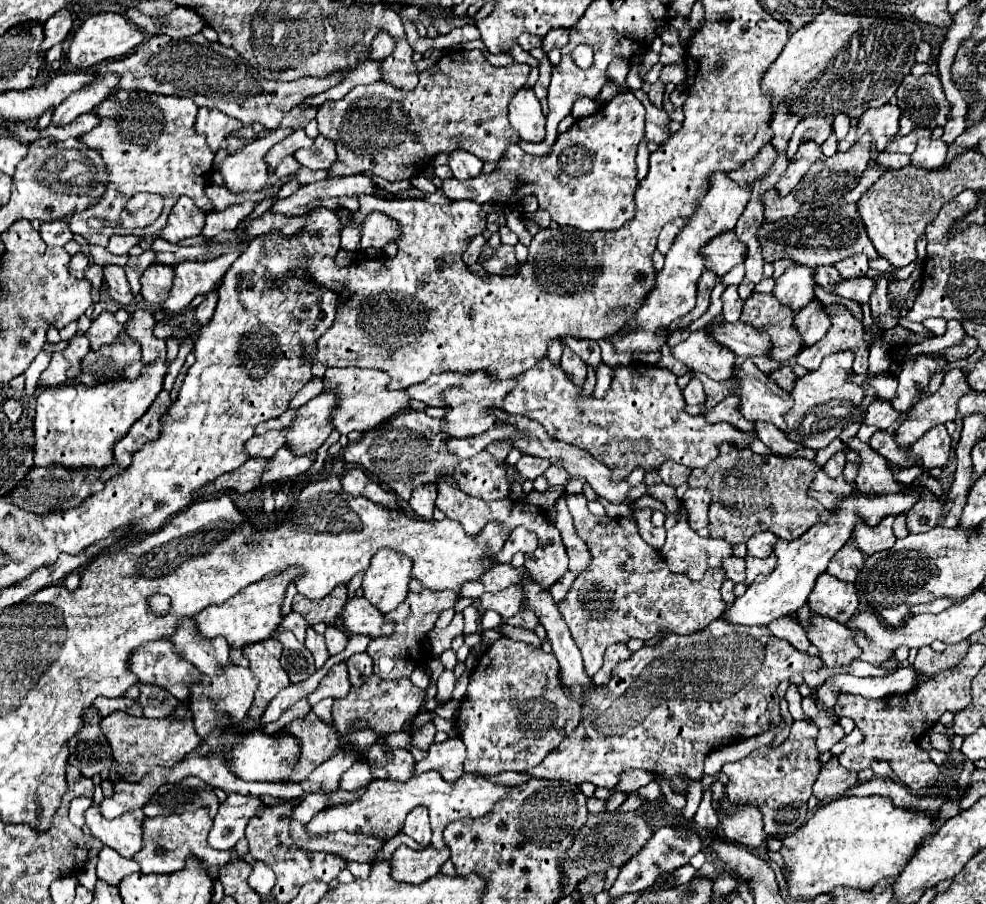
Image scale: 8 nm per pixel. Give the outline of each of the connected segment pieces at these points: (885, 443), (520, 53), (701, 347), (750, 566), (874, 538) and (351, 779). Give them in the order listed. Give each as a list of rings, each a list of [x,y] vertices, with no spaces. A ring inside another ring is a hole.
[[[944,425],[932,427],[912,443],[910,447],[898,447],[894,443],[894,435],[888,431],[876,431],[870,439],[870,447],[878,451],[882,457],[886,457],[888,463],[896,467],[922,467],[924,471],[930,471],[934,467],[944,467],[950,455],[950,435]]]
[[[514,45],[506,53],[512,57],[515,63],[524,63],[530,65],[530,67],[540,67],[540,61],[525,52],[519,45]]]
[[[698,329],[690,333],[690,337],[670,349],[672,355],[682,361],[692,373],[700,371],[706,373],[714,381],[726,381],[734,375],[734,359],[736,355],[732,351],[726,351],[724,347],[718,347],[712,343],[704,329]]]
[[[774,555],[766,557],[766,559],[756,559],[756,557],[746,557],[746,585],[750,585],[756,575],[760,573],[770,573],[772,571],[772,563],[776,563]]]
[[[888,515],[886,519],[880,519],[880,523],[874,525],[874,527],[858,521],[856,527],[854,527],[856,547],[864,555],[874,555],[876,551],[890,549],[896,543],[896,537],[894,537],[894,531],[892,531],[892,523],[894,523],[894,515]]]
[[[358,759],[346,773],[344,777],[340,779],[340,785],[338,789],[344,789],[344,791],[354,791],[358,787],[366,787],[370,781],[374,779],[372,775],[372,763],[366,761],[366,759]]]

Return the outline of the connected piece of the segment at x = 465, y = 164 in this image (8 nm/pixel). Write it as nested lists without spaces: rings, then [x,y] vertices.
[[[456,147],[454,151],[448,153],[448,167],[452,169],[454,177],[460,181],[470,179],[474,175],[480,175],[482,165],[484,163],[476,155],[470,155],[468,151],[462,151],[460,147]]]

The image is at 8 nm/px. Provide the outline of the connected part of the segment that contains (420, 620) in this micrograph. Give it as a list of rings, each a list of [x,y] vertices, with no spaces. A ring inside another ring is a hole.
[[[412,579],[410,591],[406,599],[400,603],[400,607],[386,613],[388,621],[396,621],[395,632],[390,637],[382,636],[372,639],[367,647],[366,652],[374,661],[374,674],[380,675],[382,679],[398,679],[398,677],[408,677],[416,667],[422,667],[426,661],[422,639],[434,627],[440,613],[444,609],[452,609],[456,601],[458,597],[454,595],[454,591],[430,591]]]

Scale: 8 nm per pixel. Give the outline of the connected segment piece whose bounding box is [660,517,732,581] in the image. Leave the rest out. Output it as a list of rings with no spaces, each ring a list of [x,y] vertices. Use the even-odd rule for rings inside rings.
[[[682,517],[668,531],[660,553],[672,573],[686,575],[690,581],[700,581],[708,569],[722,569],[722,561],[732,557],[732,547],[722,539],[700,537],[688,527],[686,517]]]

